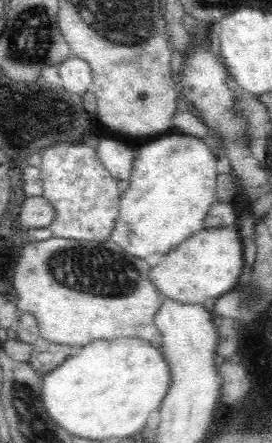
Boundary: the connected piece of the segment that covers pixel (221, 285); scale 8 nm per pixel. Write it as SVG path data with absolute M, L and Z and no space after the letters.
M227 227L202 228L158 260L156 267L150 271L151 282L165 297L180 303L210 306L222 293L228 293L234 283L238 283L244 267L242 257L244 253L239 227L236 231Z

